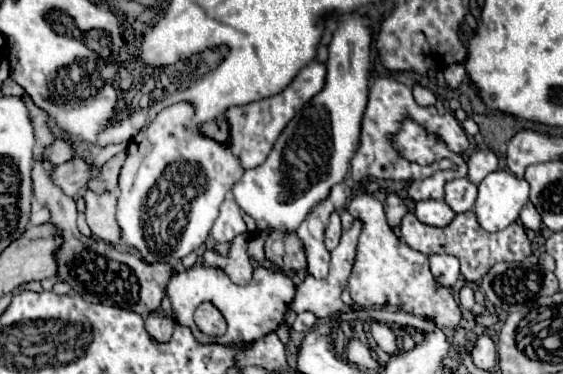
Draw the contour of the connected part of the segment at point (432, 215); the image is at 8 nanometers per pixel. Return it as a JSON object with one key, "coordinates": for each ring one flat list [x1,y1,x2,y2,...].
{"coordinates":[[420,201,414,207,414,215,420,223,432,227,446,227,454,219,454,211,444,201]]}

